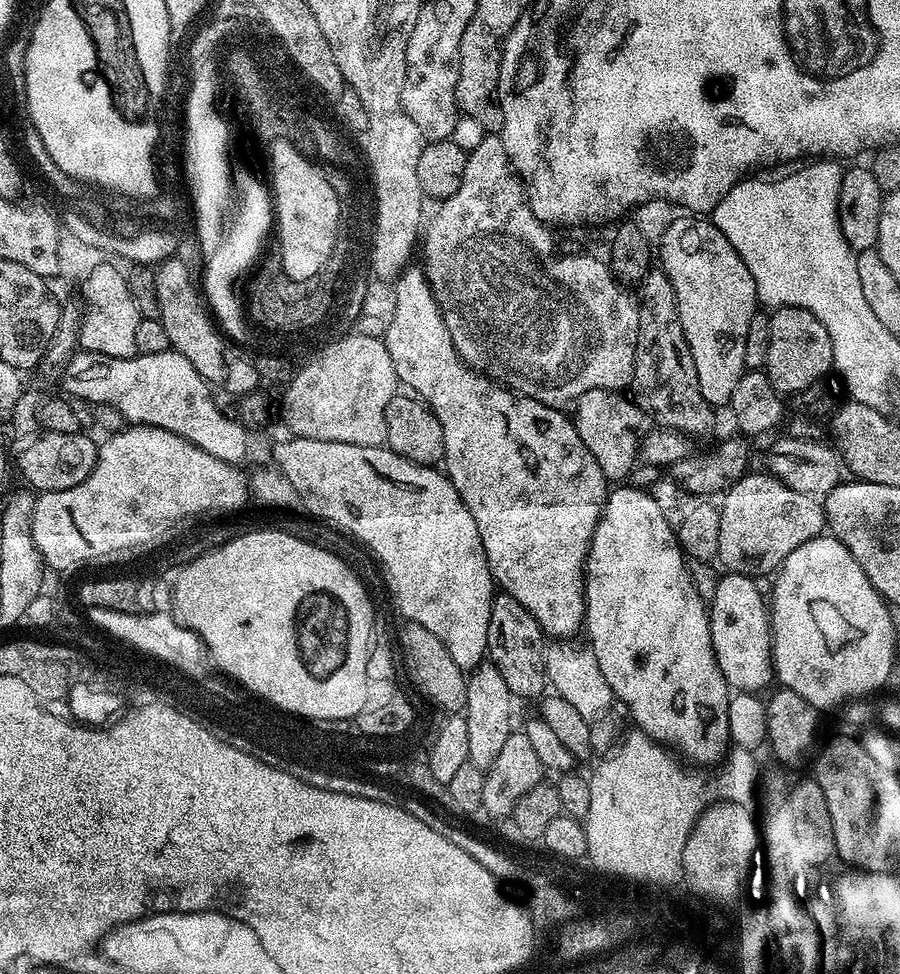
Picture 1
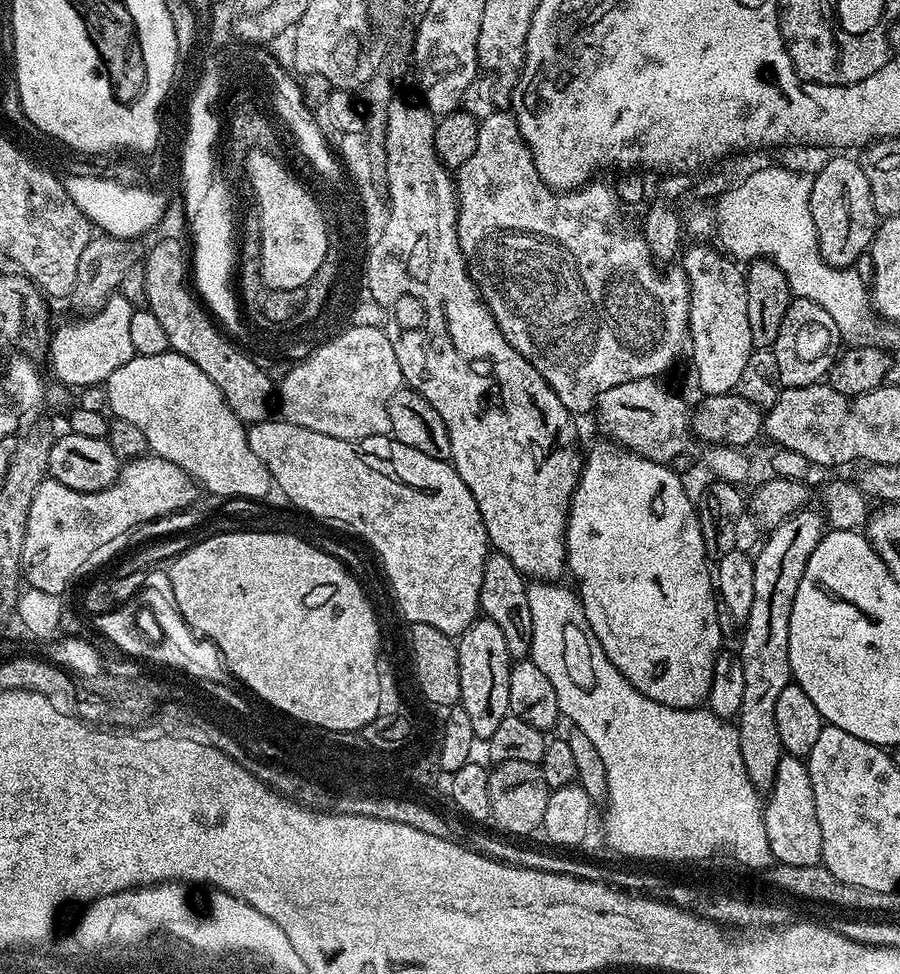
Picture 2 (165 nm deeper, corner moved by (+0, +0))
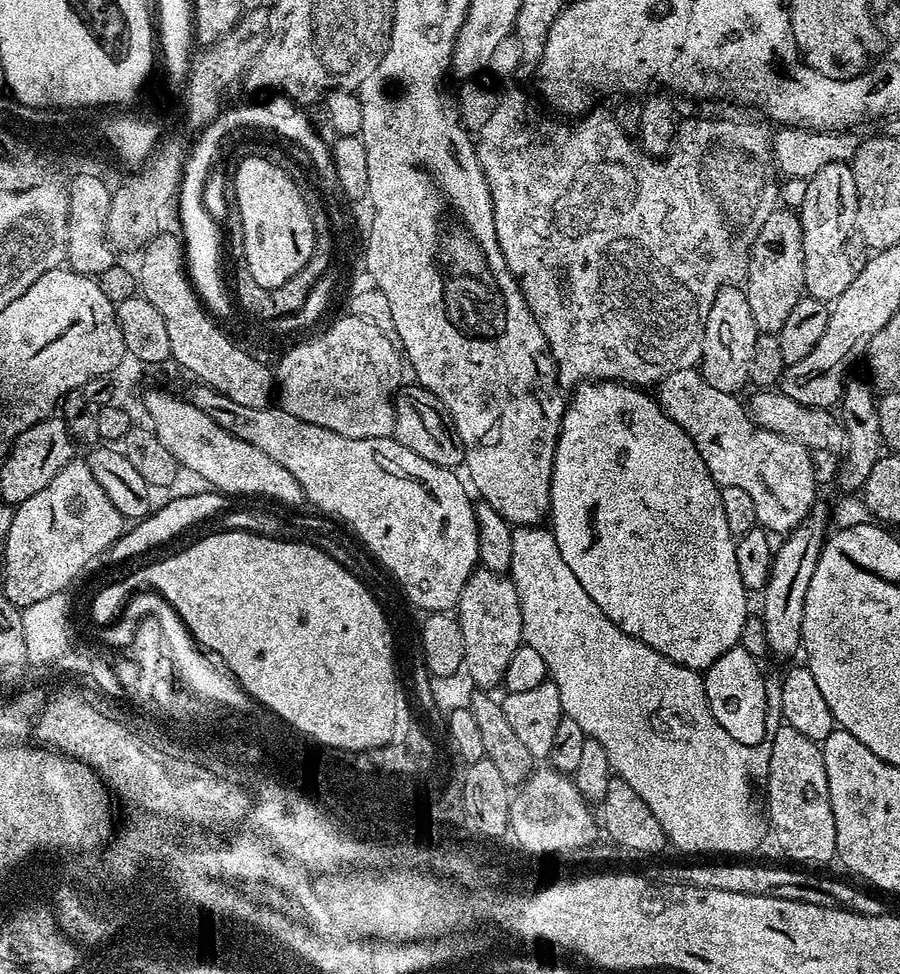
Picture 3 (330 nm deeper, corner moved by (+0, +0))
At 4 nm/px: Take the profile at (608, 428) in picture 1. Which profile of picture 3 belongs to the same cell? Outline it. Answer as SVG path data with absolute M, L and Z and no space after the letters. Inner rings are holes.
M696 368L674 370L674 374L659 381L659 388L660 407L686 430L717 484L721 488L739 486L750 494L757 525L772 534L787 534L797 528L817 503L818 485L809 449L785 436L757 428L749 409L745 405L743 408L733 393L714 390Z

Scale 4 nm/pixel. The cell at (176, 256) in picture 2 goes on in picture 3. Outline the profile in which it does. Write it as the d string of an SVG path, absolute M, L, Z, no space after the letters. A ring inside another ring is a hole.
M157 232L147 245L142 249L140 270L138 269L138 292L158 309L162 319L166 322L166 331L170 337L170 350L172 360L180 363L192 376L197 376L199 383L205 388L218 390L218 394L226 394L233 402L242 406L267 408L274 400L274 372L267 363L256 360L239 348L231 336L209 313L196 295L192 286L192 278L185 264L185 243L181 237Z

